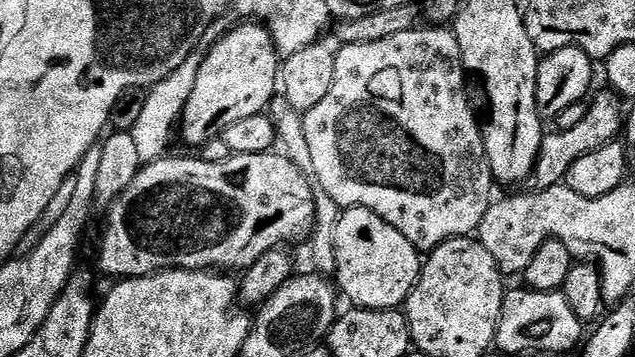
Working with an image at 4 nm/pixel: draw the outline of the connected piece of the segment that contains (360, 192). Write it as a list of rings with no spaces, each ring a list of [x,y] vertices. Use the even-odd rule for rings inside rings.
[[[426,25],[421,29],[396,33],[396,37],[388,37],[384,41],[372,41],[368,45],[347,43],[339,46],[335,54],[335,77],[328,95],[311,111],[305,112],[302,119],[302,135],[306,138],[306,151],[310,154],[310,163],[314,166],[313,178],[328,191],[328,196],[338,203],[339,208],[363,207],[376,213],[388,225],[400,229],[408,241],[418,248],[419,252],[429,253],[448,239],[470,237],[477,232],[480,221],[484,221],[484,213],[488,213],[490,204],[495,198],[496,184],[490,172],[486,156],[486,140],[480,119],[474,116],[466,97],[464,79],[468,77],[462,66],[460,45],[453,30],[442,25]]]

